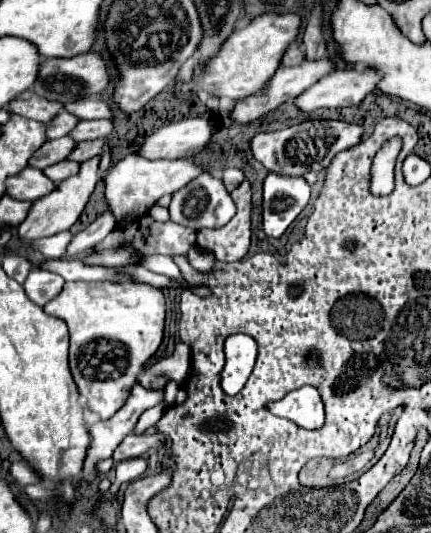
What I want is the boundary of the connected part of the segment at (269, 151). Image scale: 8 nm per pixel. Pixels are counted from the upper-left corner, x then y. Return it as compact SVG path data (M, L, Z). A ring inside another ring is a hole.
M305 121L299 125L293 125L283 131L275 133L259 133L251 139L251 151L259 163L263 163L269 171L275 171L279 175L303 175L307 171L323 171L331 159L353 145L357 145L363 137L361 125L351 125L345 121Z

